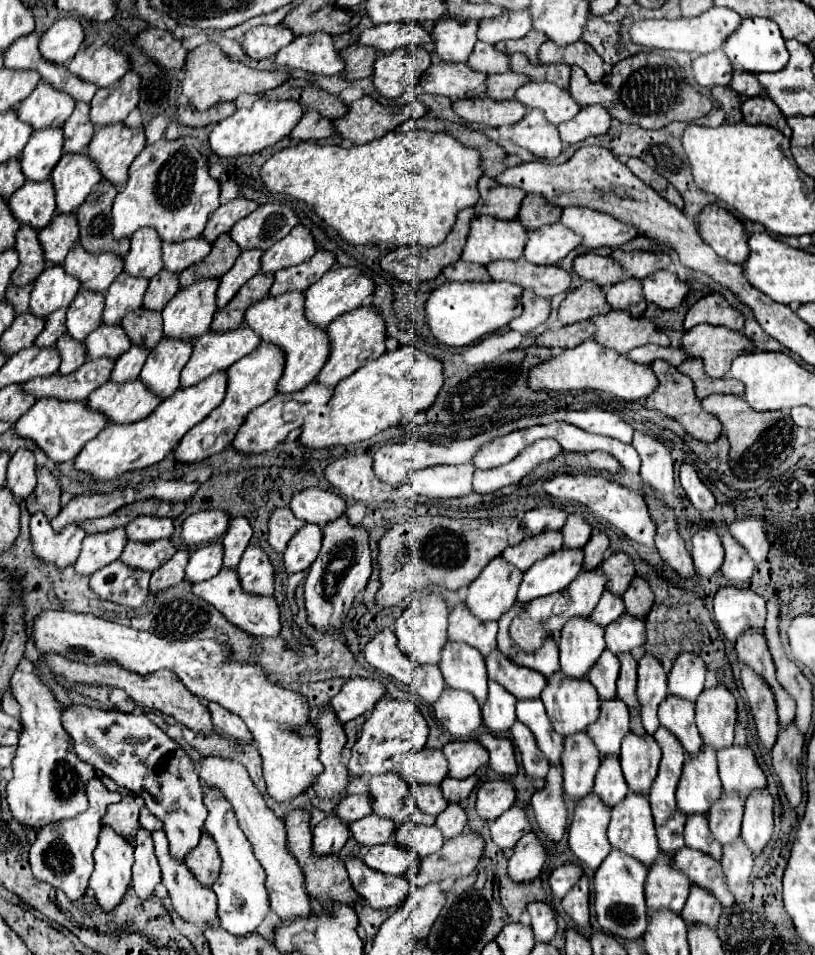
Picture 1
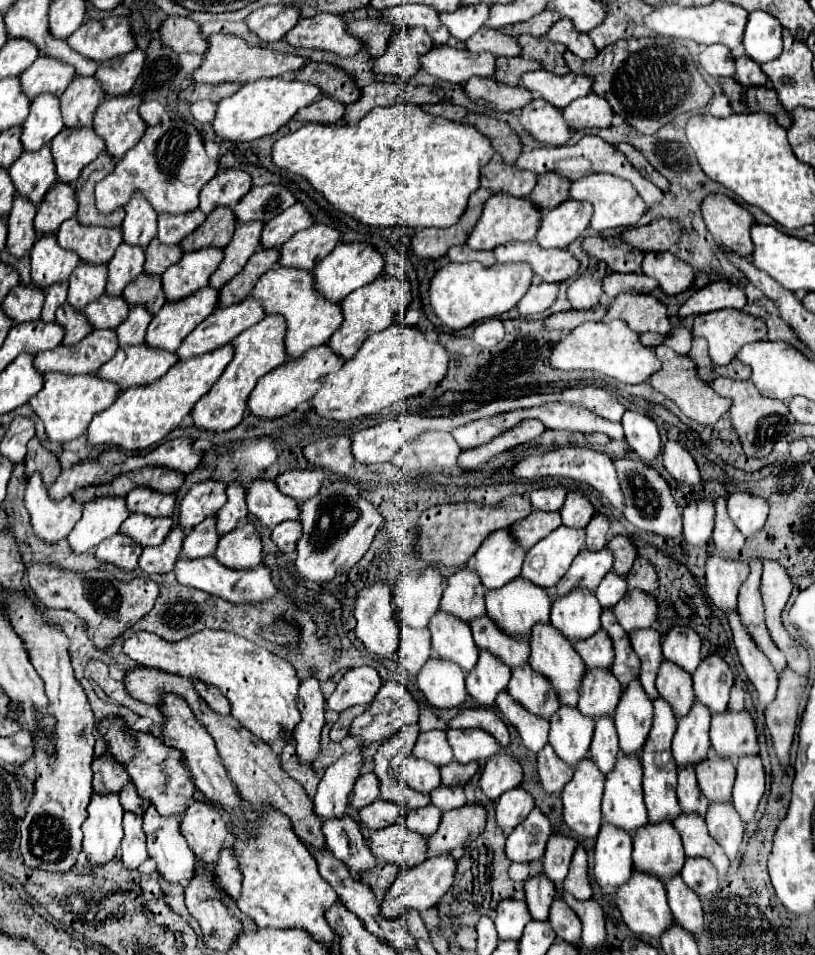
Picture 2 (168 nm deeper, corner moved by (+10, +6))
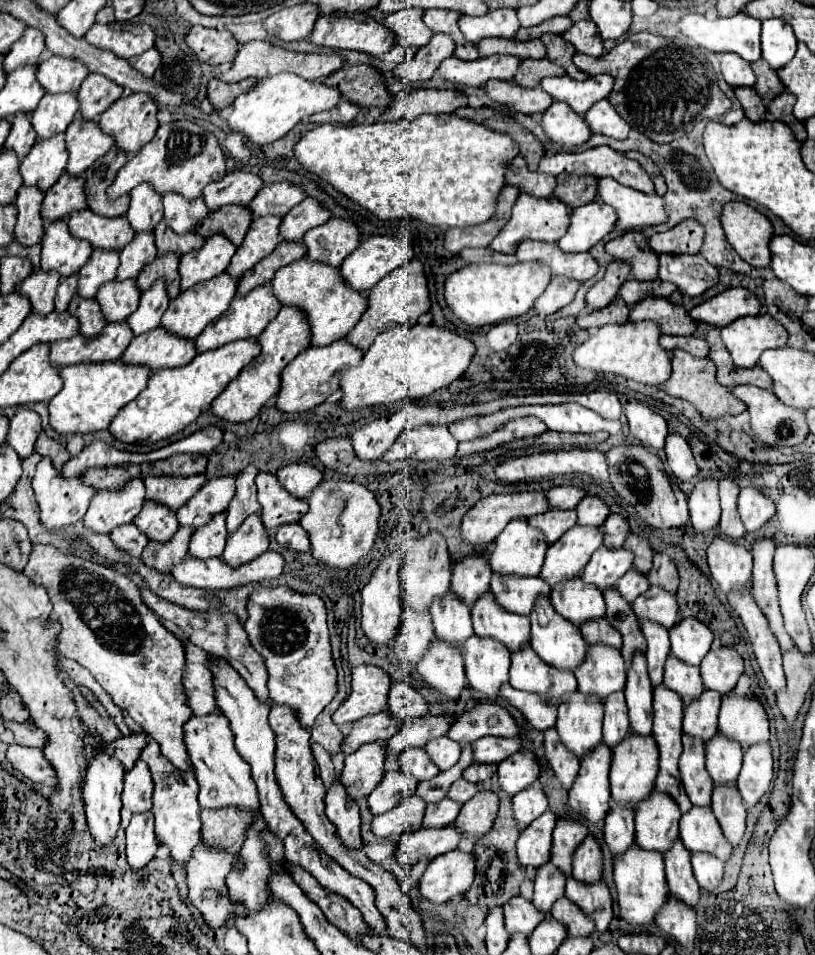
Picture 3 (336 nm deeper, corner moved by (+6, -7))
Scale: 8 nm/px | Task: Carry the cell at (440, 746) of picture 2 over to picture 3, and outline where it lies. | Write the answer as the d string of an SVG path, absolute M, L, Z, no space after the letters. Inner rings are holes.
M437 737L437 739L431 739L427 745L425 745L425 751L429 753L431 761L441 769L449 769L453 767L457 761L459 761L459 755L461 755L461 745L457 745L453 739L449 737Z

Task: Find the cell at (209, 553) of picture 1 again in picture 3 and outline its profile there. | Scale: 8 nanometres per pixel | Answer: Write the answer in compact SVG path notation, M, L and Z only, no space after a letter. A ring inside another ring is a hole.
M217 513L205 527L195 529L189 543L189 555L197 559L221 557L221 551L225 549L225 541L227 541L225 513Z

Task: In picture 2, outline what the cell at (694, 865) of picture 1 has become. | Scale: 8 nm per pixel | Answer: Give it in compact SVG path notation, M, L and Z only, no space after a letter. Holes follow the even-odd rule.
M681 814L677 820L673 820L673 826L681 834L687 858L707 858L717 868L719 878L727 874L729 860L721 846L709 836L703 818L697 814Z

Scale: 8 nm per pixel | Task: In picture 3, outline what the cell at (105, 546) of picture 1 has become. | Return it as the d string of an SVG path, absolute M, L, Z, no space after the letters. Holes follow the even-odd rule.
M129 479L121 489L95 491L85 513L85 525L97 533L111 533L123 523L131 523L145 499L143 479Z

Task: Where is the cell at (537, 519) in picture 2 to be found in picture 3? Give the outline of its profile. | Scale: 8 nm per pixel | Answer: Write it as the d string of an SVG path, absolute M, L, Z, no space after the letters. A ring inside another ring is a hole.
M549 507L549 511L541 513L541 515L533 515L533 519L529 519L529 525L541 529L547 537L547 543L555 543L567 529L571 529L577 523L577 513L575 509L559 509L559 507Z

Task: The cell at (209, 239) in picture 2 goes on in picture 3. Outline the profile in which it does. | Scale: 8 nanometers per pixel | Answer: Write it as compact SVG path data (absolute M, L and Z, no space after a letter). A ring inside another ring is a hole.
M229 205L229 207L221 207L217 211L211 211L209 219L203 221L201 225L197 225L197 231L203 237L209 237L215 231L221 231L235 245L241 245L245 235L247 235L247 229L249 229L251 221L253 221L253 215L251 215L249 207L233 207L233 205Z

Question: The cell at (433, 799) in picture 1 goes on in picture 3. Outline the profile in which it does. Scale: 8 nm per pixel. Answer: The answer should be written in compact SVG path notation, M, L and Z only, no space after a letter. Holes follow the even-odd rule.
M409 747L409 751L401 753L401 767L411 773L417 781L431 779L439 773L437 765L429 759L427 751L423 747Z

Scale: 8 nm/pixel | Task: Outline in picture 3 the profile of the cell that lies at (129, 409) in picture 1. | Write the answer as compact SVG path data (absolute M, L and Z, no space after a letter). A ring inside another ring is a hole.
M157 327L155 331L133 337L121 359L125 363L141 363L151 367L151 371L157 371L163 367L183 367L195 355L197 349L193 339L177 339L163 327Z

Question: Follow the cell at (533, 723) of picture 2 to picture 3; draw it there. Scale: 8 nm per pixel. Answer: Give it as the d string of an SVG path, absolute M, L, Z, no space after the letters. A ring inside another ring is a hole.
M505 683L505 687L501 687L501 697L517 707L535 729L545 731L547 727L555 725L557 707L549 707L549 703L541 699L541 695L529 695L529 691L515 691L509 683Z

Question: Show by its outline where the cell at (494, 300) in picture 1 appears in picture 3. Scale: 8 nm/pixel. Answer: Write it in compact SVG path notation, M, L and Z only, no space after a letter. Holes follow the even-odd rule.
M477 263L467 265L447 277L445 299L455 317L459 317L463 323L483 327L525 315L533 307L535 299L545 291L549 281L551 271L545 267L545 263Z

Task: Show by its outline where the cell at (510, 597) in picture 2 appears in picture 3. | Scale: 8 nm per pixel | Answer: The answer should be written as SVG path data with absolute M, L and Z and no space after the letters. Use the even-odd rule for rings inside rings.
M491 575L491 591L501 607L511 613L529 615L539 595L549 595L551 587L537 575L529 579L505 579L505 575Z

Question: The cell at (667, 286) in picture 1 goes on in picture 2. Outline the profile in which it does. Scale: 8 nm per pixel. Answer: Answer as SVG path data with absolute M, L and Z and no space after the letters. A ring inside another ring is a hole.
M671 252L645 254L641 268L645 276L655 278L659 282L659 288L667 296L677 296L685 292L693 284L693 278L695 278L691 266L677 260Z

